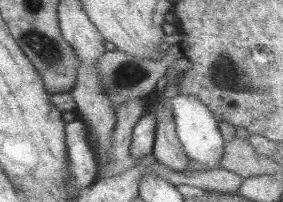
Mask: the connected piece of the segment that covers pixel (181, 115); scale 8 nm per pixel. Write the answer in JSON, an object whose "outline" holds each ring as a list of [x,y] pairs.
{"outline":[[[175,95],[175,97],[171,97],[170,103],[176,125],[176,136],[187,159],[195,161],[199,165],[200,171],[219,168],[219,159],[223,155],[224,139],[219,134],[217,121],[211,110],[205,107],[197,97],[191,97],[191,95]]]}

